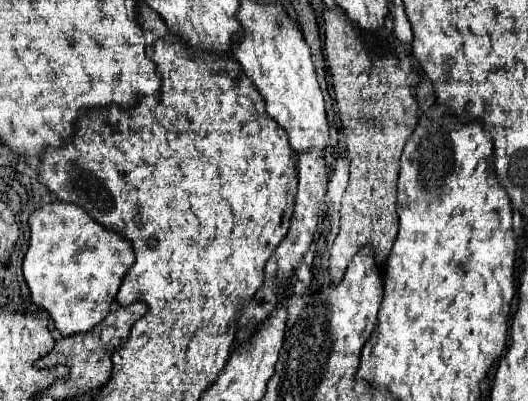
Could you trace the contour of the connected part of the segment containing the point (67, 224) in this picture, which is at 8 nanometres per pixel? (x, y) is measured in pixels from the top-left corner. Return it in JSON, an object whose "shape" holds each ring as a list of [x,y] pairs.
{"shape":[[[61,201],[31,213],[29,227],[31,241],[23,275],[31,289],[31,301],[51,315],[63,337],[93,329],[111,311],[119,285],[135,263],[131,241],[101,227],[83,207]]]}

